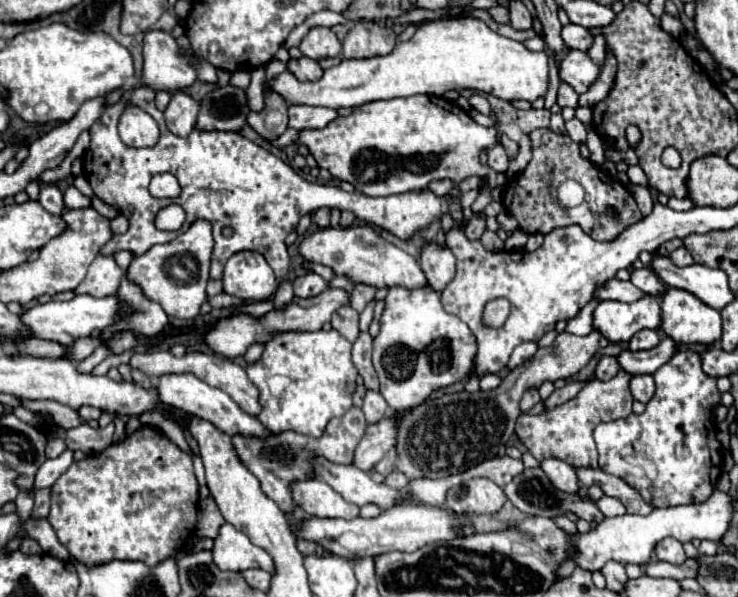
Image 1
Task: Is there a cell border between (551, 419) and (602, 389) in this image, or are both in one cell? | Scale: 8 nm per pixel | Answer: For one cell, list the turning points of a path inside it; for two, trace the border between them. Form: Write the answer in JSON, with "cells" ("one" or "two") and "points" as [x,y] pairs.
{"cells":"one","points":[[578,412]]}

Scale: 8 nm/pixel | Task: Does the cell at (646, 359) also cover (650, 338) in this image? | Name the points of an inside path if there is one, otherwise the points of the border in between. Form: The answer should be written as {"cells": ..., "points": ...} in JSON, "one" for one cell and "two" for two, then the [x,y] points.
{"cells":"two","points":[[626,347],[632,351],[650,350],[651,348],[656,348],[659,345],[659,342],[662,340],[662,336]]}

